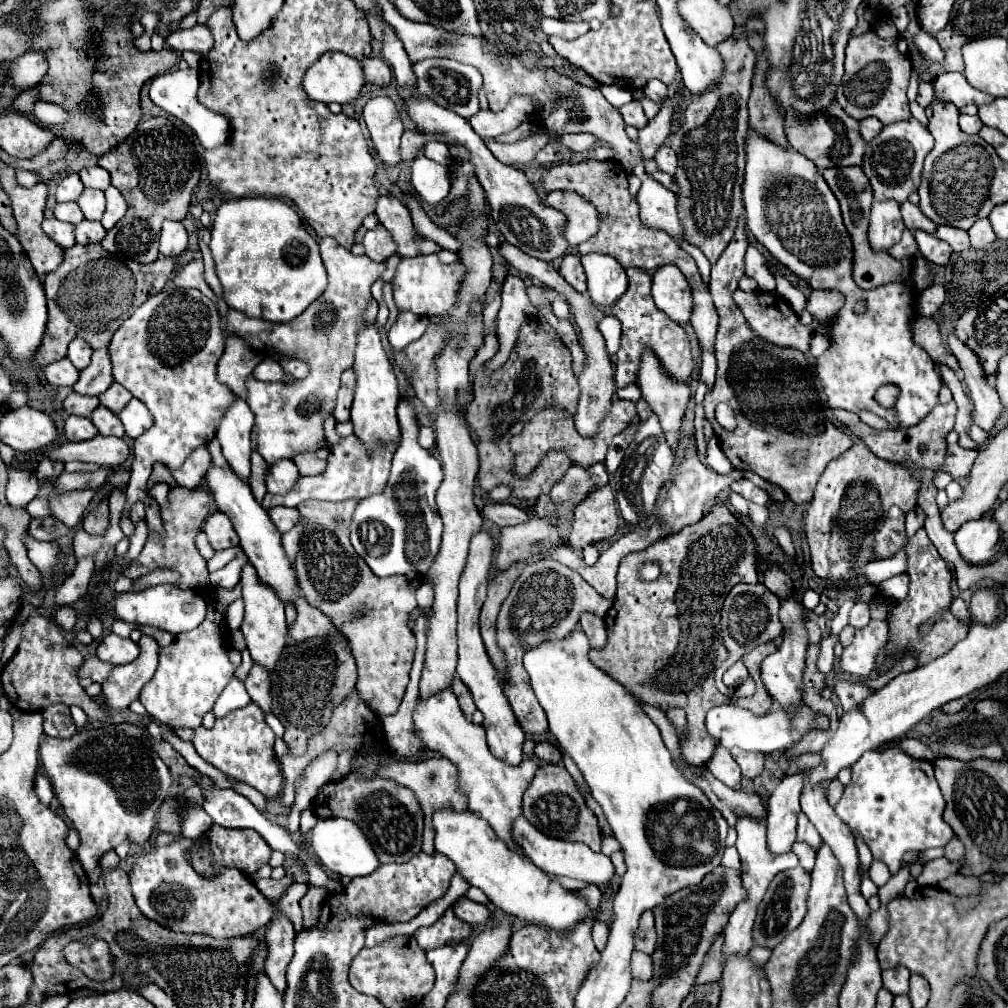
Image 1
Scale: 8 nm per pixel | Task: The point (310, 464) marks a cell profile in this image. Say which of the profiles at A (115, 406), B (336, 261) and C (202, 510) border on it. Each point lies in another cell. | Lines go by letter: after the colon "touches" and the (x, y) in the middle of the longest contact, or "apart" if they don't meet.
A: apart
B: touches (305, 450)
C: apart

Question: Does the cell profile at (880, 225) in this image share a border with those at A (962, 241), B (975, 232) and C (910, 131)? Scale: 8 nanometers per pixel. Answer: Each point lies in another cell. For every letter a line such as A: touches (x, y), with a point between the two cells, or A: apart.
A: apart
B: apart
C: touches (887, 199)

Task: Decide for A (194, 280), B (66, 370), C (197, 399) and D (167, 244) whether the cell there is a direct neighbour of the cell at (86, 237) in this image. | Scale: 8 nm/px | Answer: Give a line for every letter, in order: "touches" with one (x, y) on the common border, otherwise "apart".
A: apart
B: apart
C: apart
D: apart

